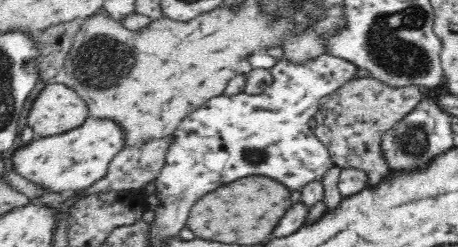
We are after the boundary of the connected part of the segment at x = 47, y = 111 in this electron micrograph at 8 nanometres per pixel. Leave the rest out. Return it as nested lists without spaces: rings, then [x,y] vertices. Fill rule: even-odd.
[[[48,82],[33,100],[28,124],[37,138],[56,136],[82,126],[88,119],[88,106],[72,88]]]

